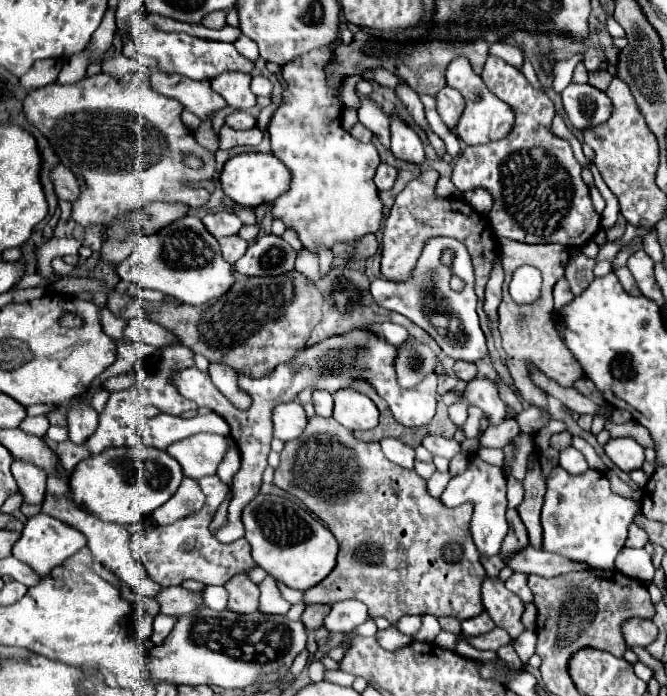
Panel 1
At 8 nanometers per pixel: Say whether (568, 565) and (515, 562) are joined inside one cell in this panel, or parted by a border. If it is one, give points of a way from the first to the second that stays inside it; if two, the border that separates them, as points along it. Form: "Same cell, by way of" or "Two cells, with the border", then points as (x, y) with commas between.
Same cell, by way of (542, 567)

